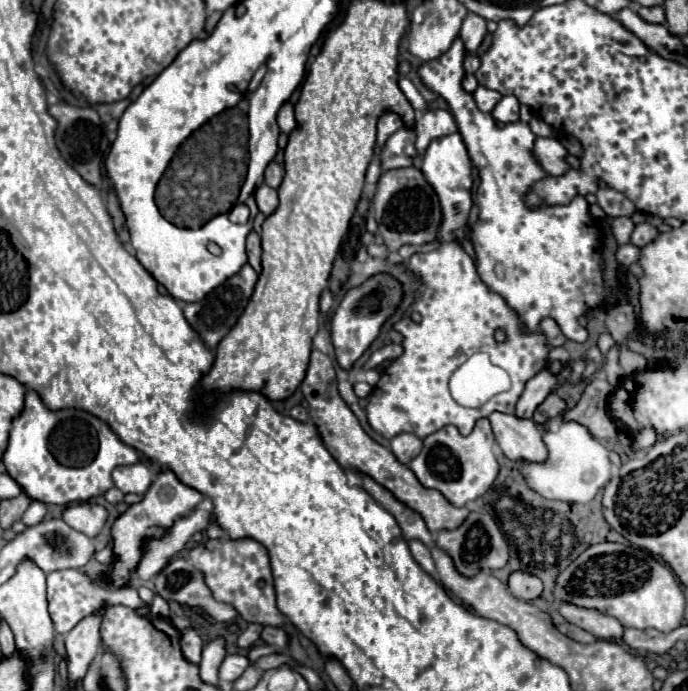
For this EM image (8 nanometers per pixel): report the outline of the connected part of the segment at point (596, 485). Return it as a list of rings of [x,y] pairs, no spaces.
[[[561,421],[557,431],[543,427],[543,441],[549,451],[545,463],[519,463],[521,475],[525,477],[527,485],[547,499],[589,503],[611,477],[611,461],[605,445],[589,435],[589,429],[577,421]]]

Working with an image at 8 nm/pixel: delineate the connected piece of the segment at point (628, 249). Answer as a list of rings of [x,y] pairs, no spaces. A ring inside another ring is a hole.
[[[631,243],[619,245],[617,251],[615,251],[615,257],[617,257],[617,261],[619,261],[621,265],[629,267],[631,263],[637,263],[637,259],[639,259],[639,247],[635,247],[635,245],[631,245]]]

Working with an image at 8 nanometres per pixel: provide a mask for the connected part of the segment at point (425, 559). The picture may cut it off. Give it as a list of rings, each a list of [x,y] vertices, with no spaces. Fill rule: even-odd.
[[[409,541],[409,549],[413,553],[413,559],[419,563],[419,567],[427,571],[431,577],[435,577],[435,563],[433,563],[429,547],[423,545],[421,541]]]

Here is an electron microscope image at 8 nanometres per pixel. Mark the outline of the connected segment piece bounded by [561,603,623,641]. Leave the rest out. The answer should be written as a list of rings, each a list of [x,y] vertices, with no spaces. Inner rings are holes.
[[[561,603],[561,615],[569,623],[573,623],[573,625],[585,629],[585,631],[589,631],[597,639],[621,641],[621,637],[623,637],[623,625],[615,617],[603,615],[599,611],[575,607],[575,605],[569,605],[569,603]]]

